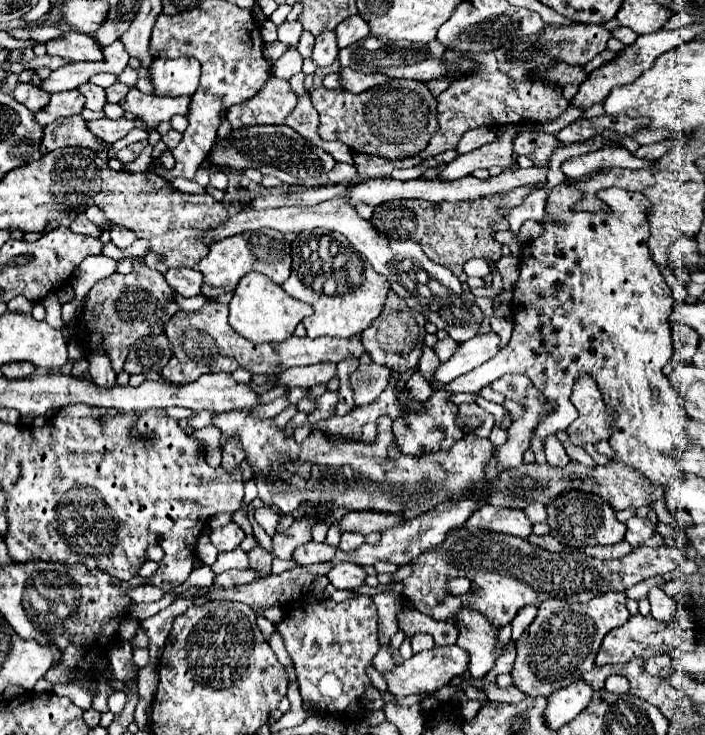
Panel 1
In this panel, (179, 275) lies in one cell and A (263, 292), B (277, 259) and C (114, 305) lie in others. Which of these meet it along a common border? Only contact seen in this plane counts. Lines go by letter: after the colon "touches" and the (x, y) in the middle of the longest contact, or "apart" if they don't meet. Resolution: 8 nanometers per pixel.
A: apart
B: touches (202, 278)
C: touches (168, 283)

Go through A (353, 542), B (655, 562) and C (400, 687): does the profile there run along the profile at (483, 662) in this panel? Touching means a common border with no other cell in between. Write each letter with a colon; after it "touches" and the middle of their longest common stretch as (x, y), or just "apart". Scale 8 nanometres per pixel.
A: apart
B: touches (480, 612)
C: touches (468, 654)

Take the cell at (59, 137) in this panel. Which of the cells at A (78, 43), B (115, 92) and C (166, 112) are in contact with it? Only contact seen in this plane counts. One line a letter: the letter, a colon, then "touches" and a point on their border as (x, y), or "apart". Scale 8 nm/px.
A: apart
B: apart
C: apart

